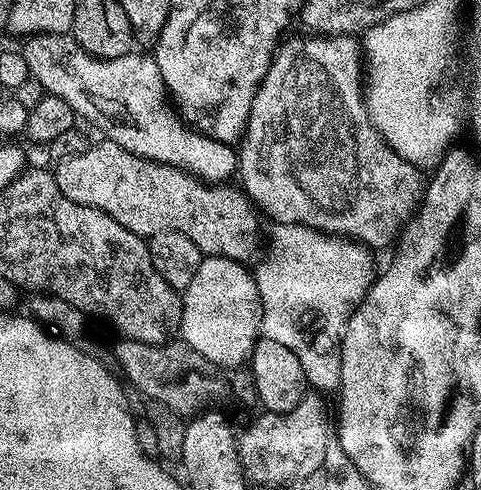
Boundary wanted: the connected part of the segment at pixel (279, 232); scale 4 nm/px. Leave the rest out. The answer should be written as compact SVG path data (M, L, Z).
M274 225L273 252L255 270L263 316L261 333L291 348L314 391L341 389L341 339L349 317L375 281L372 253L351 240L338 240L307 226Z

